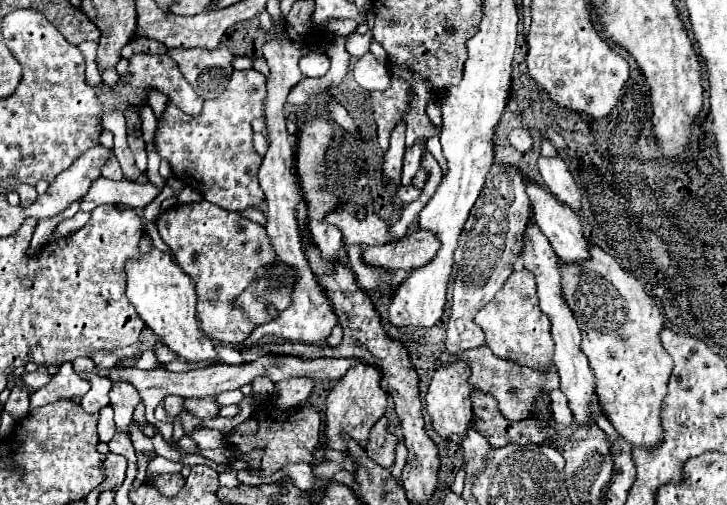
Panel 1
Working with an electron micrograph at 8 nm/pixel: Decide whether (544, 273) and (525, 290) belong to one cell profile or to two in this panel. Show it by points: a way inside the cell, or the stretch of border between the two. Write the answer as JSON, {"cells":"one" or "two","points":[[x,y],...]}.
{"cells":"two","points":[[525,269],[532,272],[532,275],[535,277],[536,297],[539,297],[540,309],[551,319],[551,334],[554,342],[553,365]]}

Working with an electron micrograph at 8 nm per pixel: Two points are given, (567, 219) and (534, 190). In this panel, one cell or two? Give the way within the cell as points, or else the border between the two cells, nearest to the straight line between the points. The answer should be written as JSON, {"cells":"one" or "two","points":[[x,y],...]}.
{"cells":"one","points":[[547,210]]}

